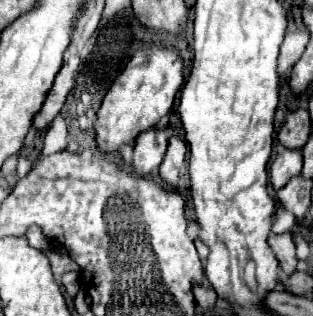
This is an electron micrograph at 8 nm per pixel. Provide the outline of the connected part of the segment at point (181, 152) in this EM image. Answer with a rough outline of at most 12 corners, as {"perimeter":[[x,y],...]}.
{"perimeter":[[172,134],[160,164],[166,188],[178,186],[186,160],[184,138]]}

